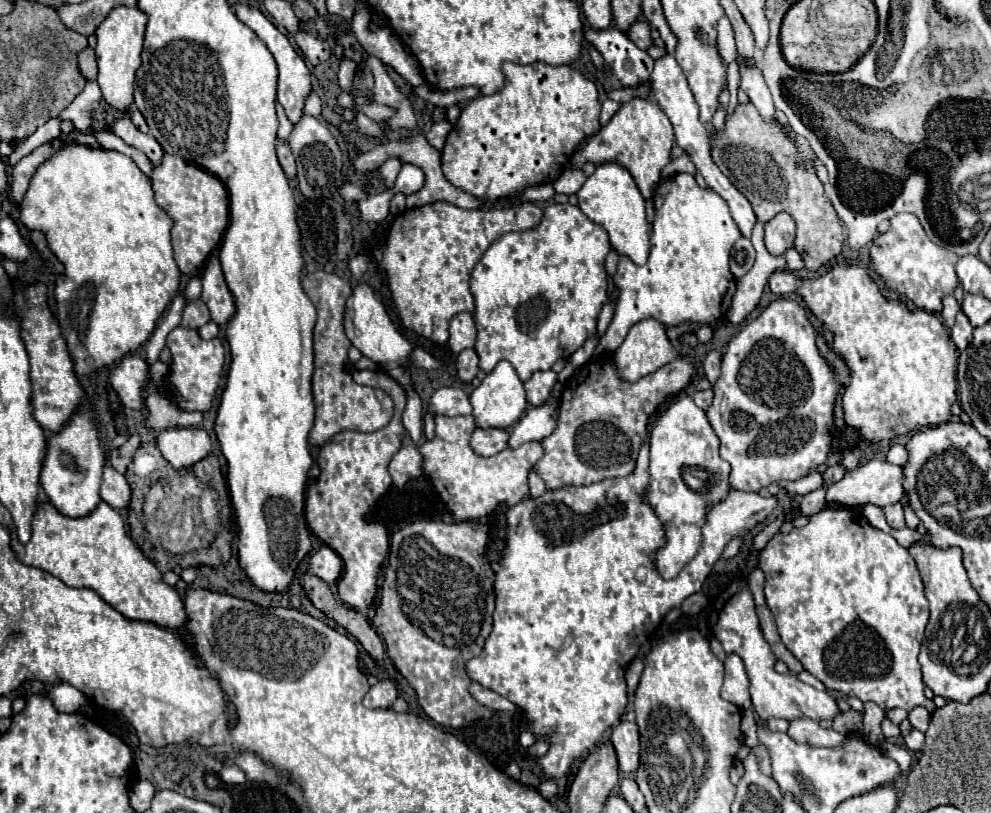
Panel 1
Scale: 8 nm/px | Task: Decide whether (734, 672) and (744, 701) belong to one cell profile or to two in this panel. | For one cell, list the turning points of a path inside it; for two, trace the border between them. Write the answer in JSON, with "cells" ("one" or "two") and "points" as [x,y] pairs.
{"cells":"one","points":[[744,685]]}

